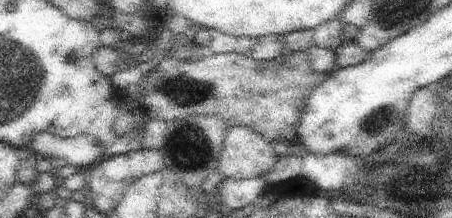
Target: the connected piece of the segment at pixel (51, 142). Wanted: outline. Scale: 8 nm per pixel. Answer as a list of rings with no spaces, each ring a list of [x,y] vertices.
[[[47,131],[36,134],[29,148],[35,152],[37,159],[63,158],[78,168],[89,166],[104,153],[102,144],[92,136],[63,138]]]

